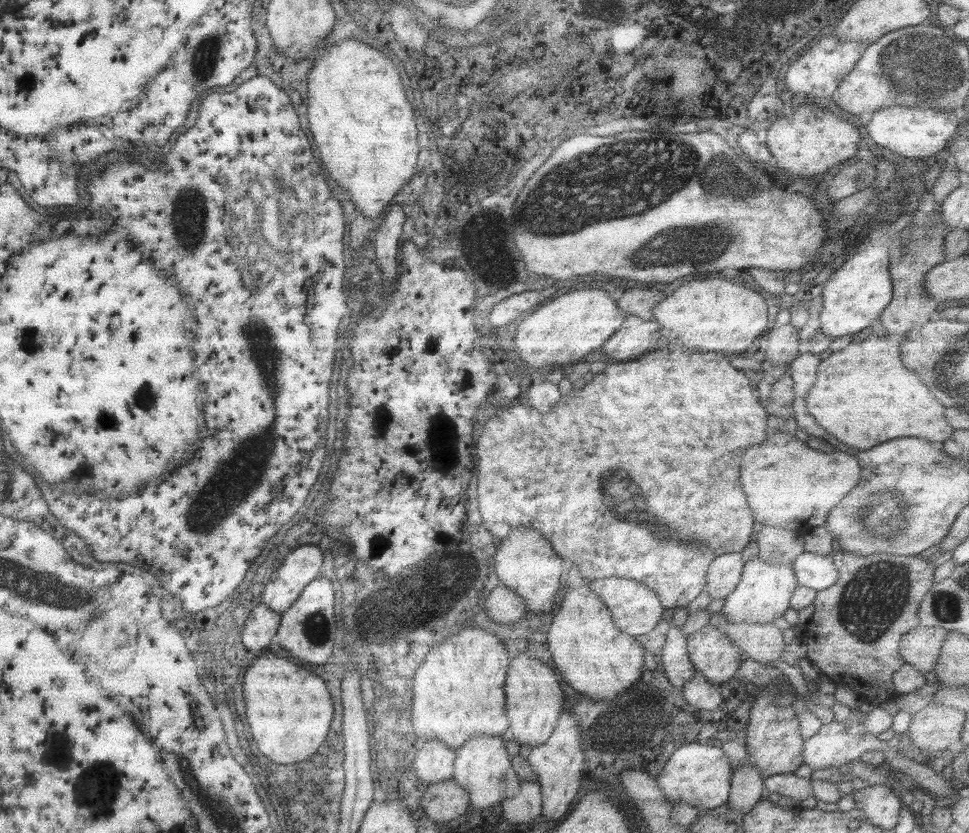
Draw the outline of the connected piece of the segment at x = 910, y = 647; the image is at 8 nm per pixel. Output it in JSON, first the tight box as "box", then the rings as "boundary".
{"box":[898,626,947,673],"boundary":[[[919,626],[906,632],[898,642],[903,663],[925,673],[934,670],[940,646],[947,630],[937,626]]]}

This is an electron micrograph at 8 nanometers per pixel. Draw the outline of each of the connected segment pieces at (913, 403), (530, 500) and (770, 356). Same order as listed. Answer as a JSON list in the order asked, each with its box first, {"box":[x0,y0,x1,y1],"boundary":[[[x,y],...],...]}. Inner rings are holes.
[{"box":[805,334,953,450],"boundary":[[[869,334],[861,341],[851,341],[834,353],[820,360],[815,374],[815,382],[805,394],[805,410],[813,416],[815,423],[821,426],[825,433],[831,434],[835,440],[843,442],[845,446],[853,446],[855,450],[869,450],[881,442],[893,438],[919,438],[923,441],[943,443],[953,429],[947,425],[947,420],[941,414],[941,406],[937,408],[913,372],[907,372],[899,360],[899,344],[889,340],[886,336],[873,336]]]},{"box":[475,348,765,614],"boundary":[[[657,348],[657,352],[649,352],[631,361],[610,361],[602,372],[590,375],[587,384],[581,390],[573,390],[567,396],[561,396],[557,406],[549,410],[549,414],[539,414],[537,410],[513,404],[501,410],[495,410],[493,416],[485,422],[483,432],[475,442],[475,478],[477,478],[477,506],[481,514],[480,528],[491,533],[496,539],[505,538],[511,530],[519,526],[527,526],[537,530],[553,548],[553,552],[569,560],[577,566],[581,578],[597,580],[597,578],[627,578],[641,582],[657,594],[657,598],[667,614],[673,609],[687,607],[703,590],[704,574],[708,564],[720,554],[727,552],[741,552],[749,542],[753,532],[753,518],[749,506],[745,504],[745,494],[739,490],[739,464],[741,454],[745,448],[759,444],[765,440],[765,410],[759,406],[755,396],[751,394],[751,381],[742,372],[729,366],[729,362],[721,354],[709,352],[691,352],[679,356],[677,352],[665,352],[664,348]],[[613,430],[659,430],[667,434],[639,434],[639,432],[625,432],[613,434]],[[617,498],[621,498],[621,506],[625,506],[625,514],[617,514]]]},{"box":[762,322,797,367],"boundary":[[[789,322],[772,329],[762,341],[764,363],[771,367],[788,366],[797,355],[797,328]]]}]

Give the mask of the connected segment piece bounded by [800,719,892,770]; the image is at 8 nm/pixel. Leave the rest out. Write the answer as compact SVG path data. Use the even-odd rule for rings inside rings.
M852 719L849 721L831 721L821 725L819 730L802 741L802 751L800 752L802 764L809 766L812 770L820 768L839 767L842 764L848 764L852 760L857 760L859 755L867 751L882 751L886 754L892 754L891 743L879 740L875 735L869 734L864 726Z

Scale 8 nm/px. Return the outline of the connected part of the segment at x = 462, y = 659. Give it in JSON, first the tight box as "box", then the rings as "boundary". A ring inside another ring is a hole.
{"box":[410,628,509,751],"boundary":[[[467,628],[431,646],[413,678],[410,722],[415,736],[443,742],[455,751],[471,737],[500,736],[506,732],[504,680],[509,656],[504,644],[479,630]]]}

